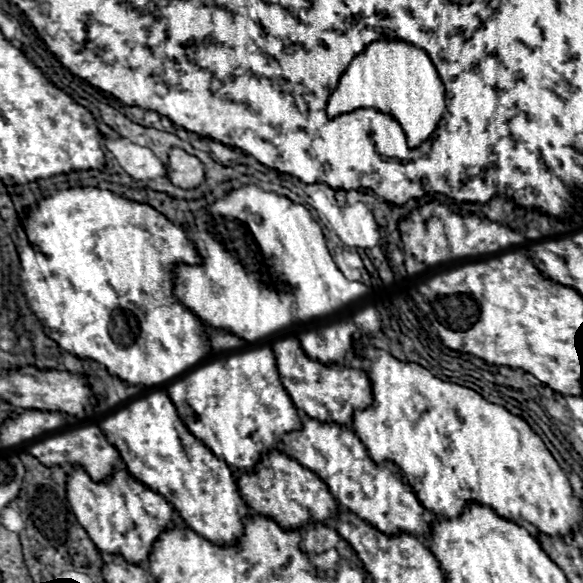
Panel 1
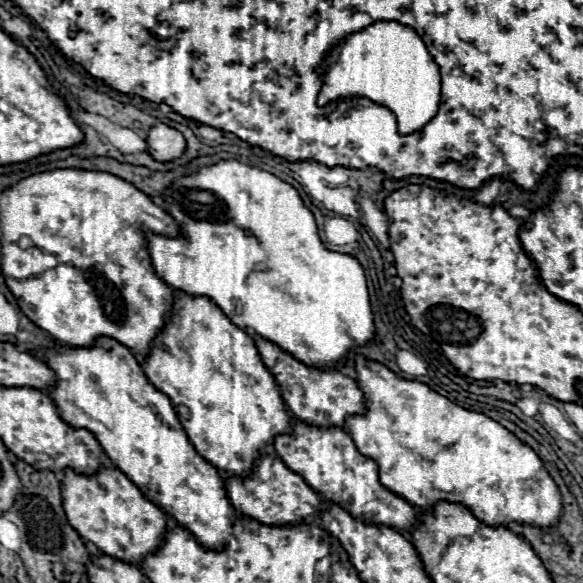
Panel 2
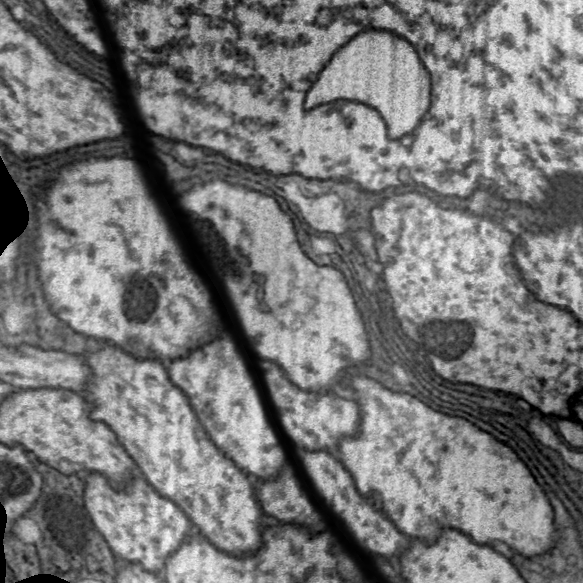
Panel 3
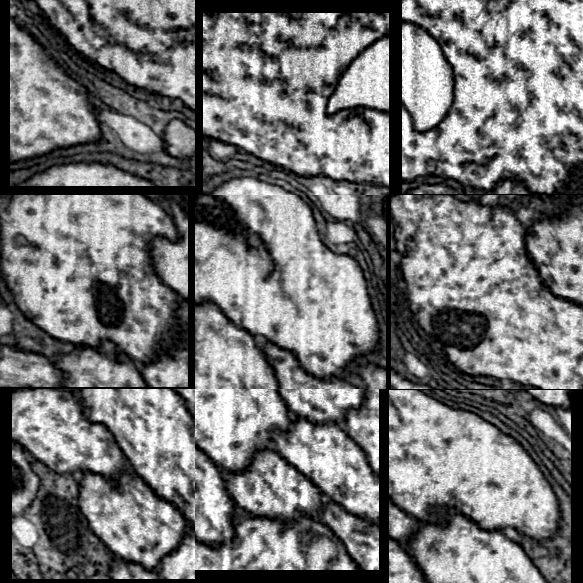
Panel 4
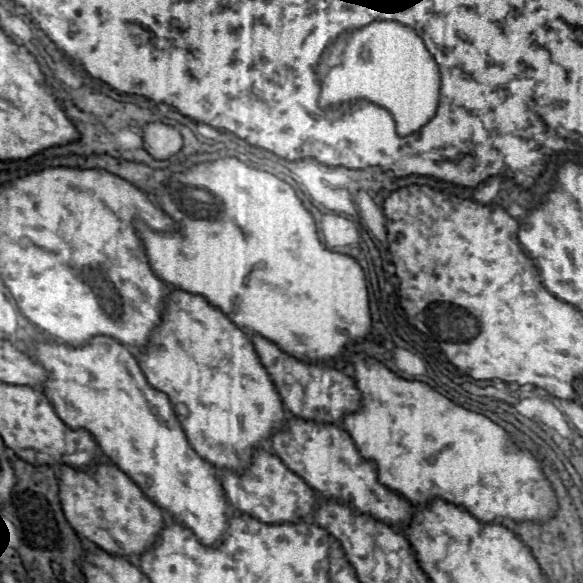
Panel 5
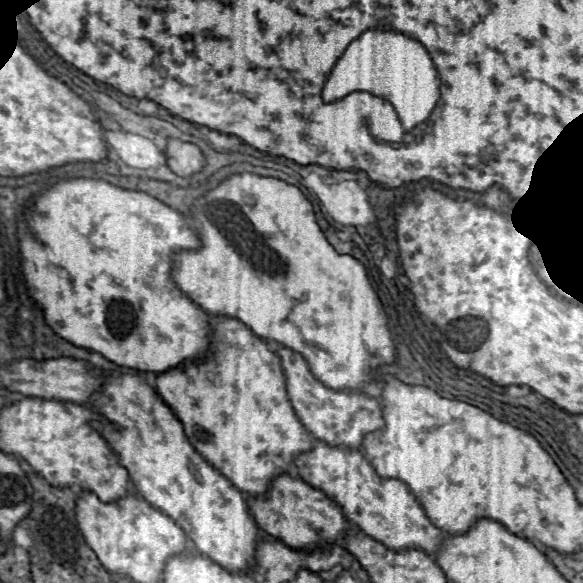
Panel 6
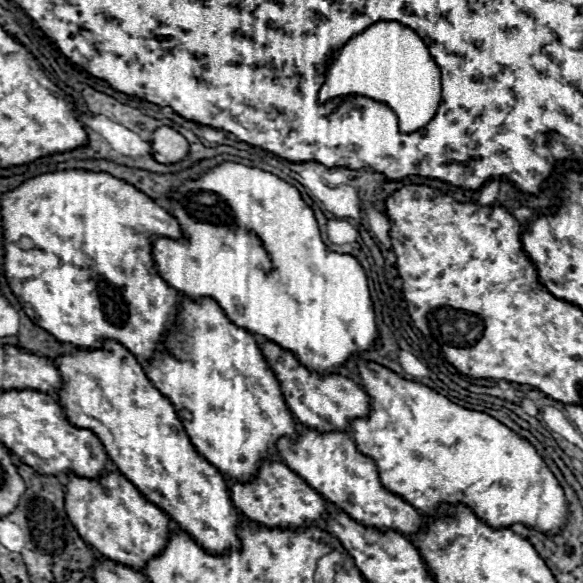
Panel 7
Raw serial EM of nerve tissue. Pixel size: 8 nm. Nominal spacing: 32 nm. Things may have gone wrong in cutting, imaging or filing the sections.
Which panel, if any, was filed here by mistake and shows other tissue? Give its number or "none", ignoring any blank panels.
none

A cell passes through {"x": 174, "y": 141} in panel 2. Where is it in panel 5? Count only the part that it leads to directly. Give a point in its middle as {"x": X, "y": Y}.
{"x": 162, "y": 142}

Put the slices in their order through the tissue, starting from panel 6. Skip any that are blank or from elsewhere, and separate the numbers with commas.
6, 1, 3, 4, 7, 2, 5

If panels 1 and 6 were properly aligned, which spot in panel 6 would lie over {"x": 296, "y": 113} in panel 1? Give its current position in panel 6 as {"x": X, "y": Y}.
{"x": 291, "y": 99}

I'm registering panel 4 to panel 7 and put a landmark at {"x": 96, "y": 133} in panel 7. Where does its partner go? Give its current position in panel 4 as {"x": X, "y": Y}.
{"x": 105, "y": 125}

